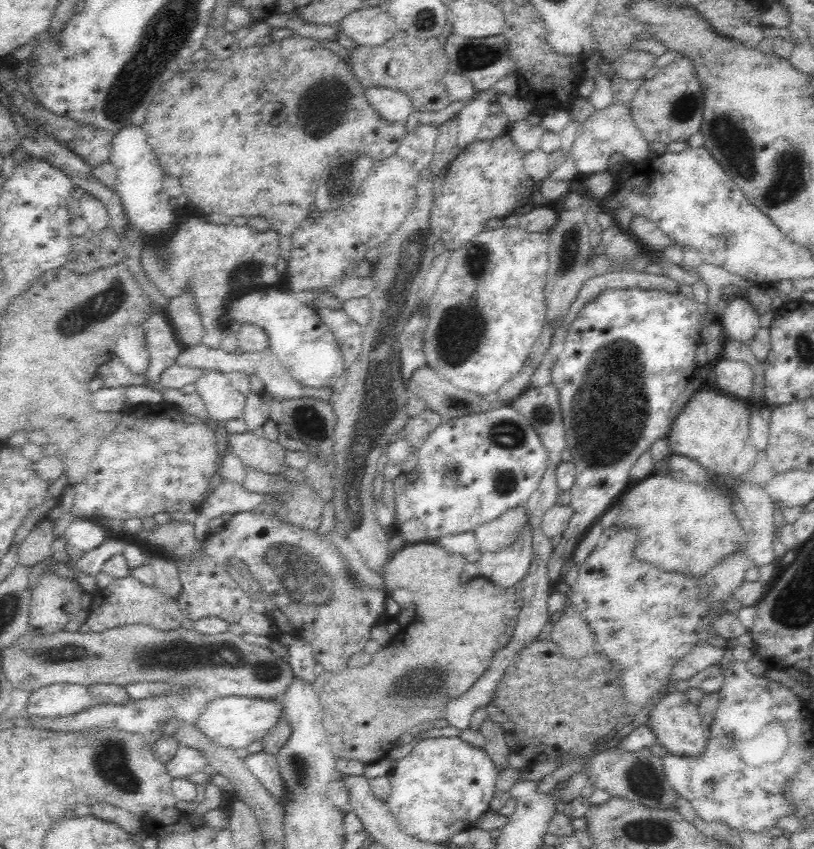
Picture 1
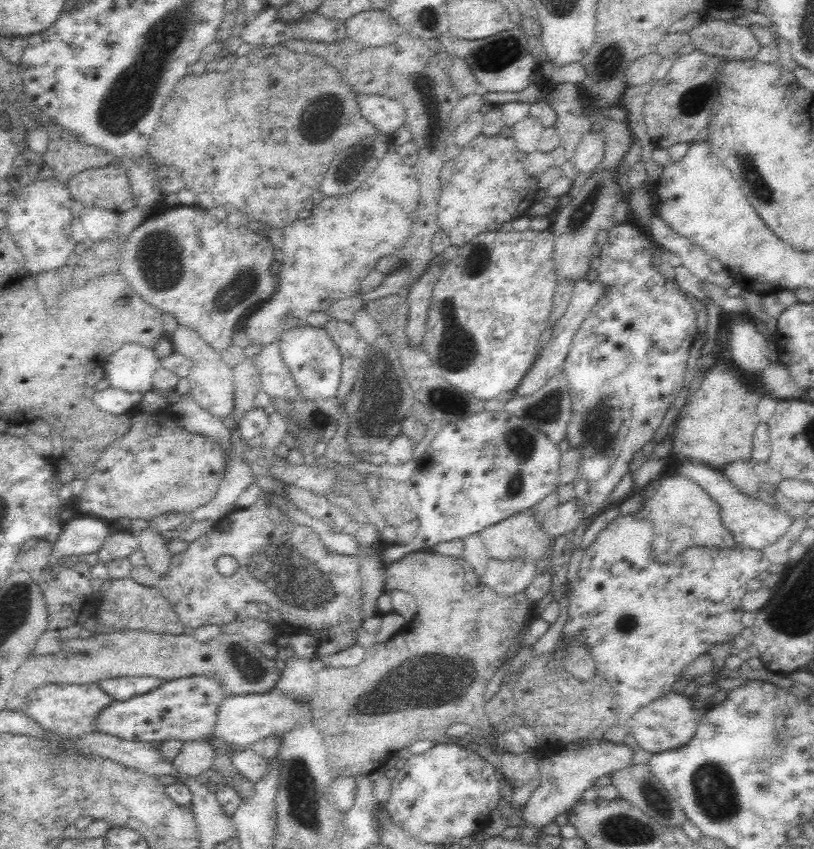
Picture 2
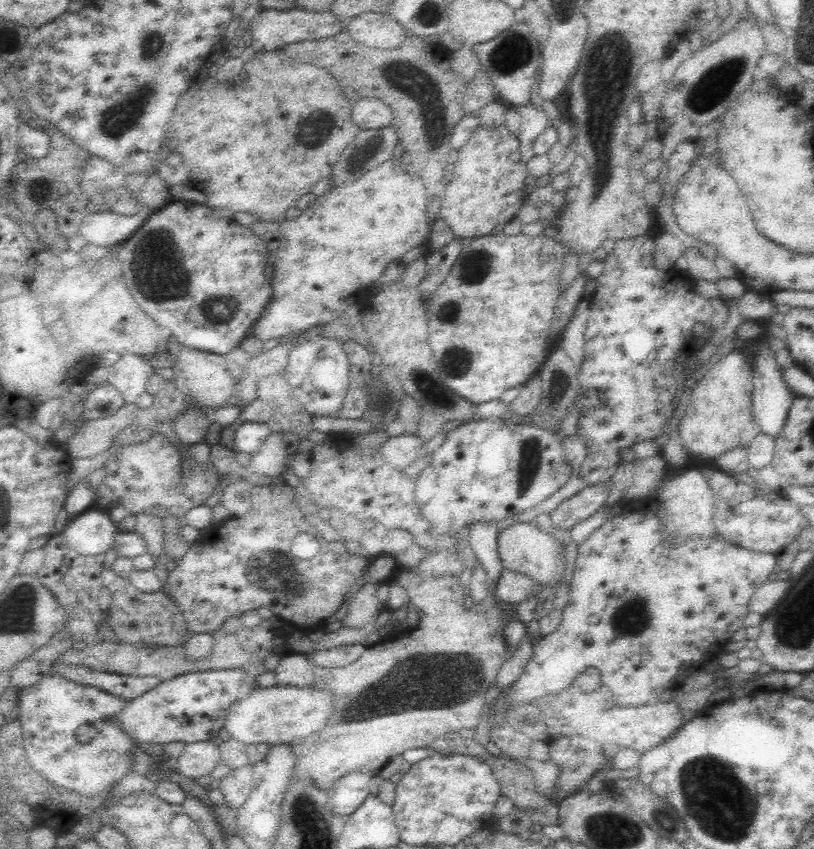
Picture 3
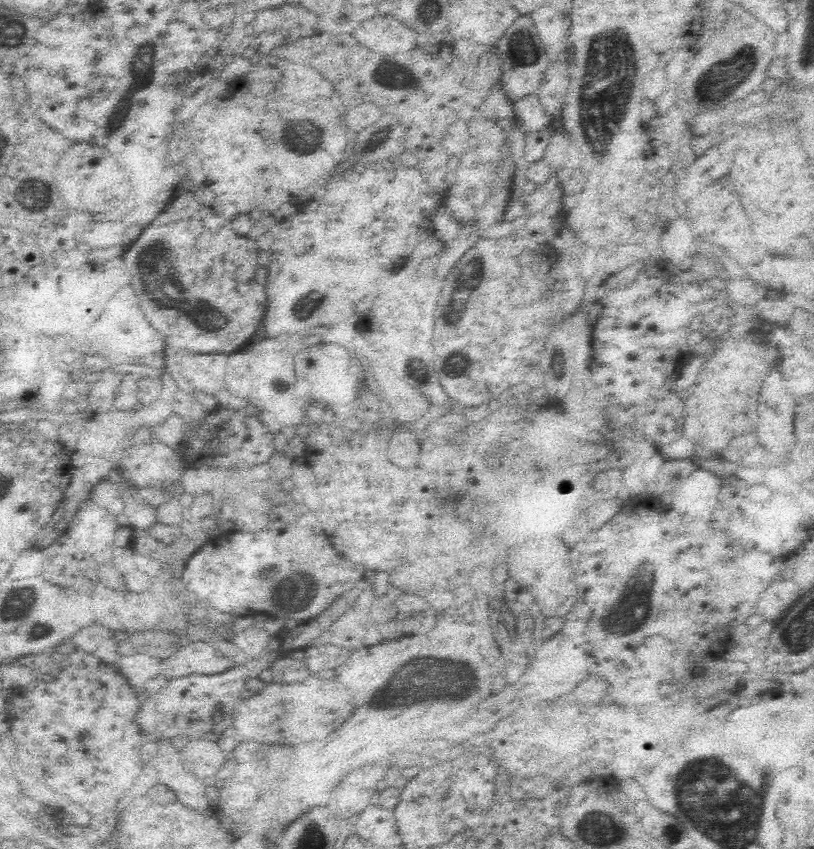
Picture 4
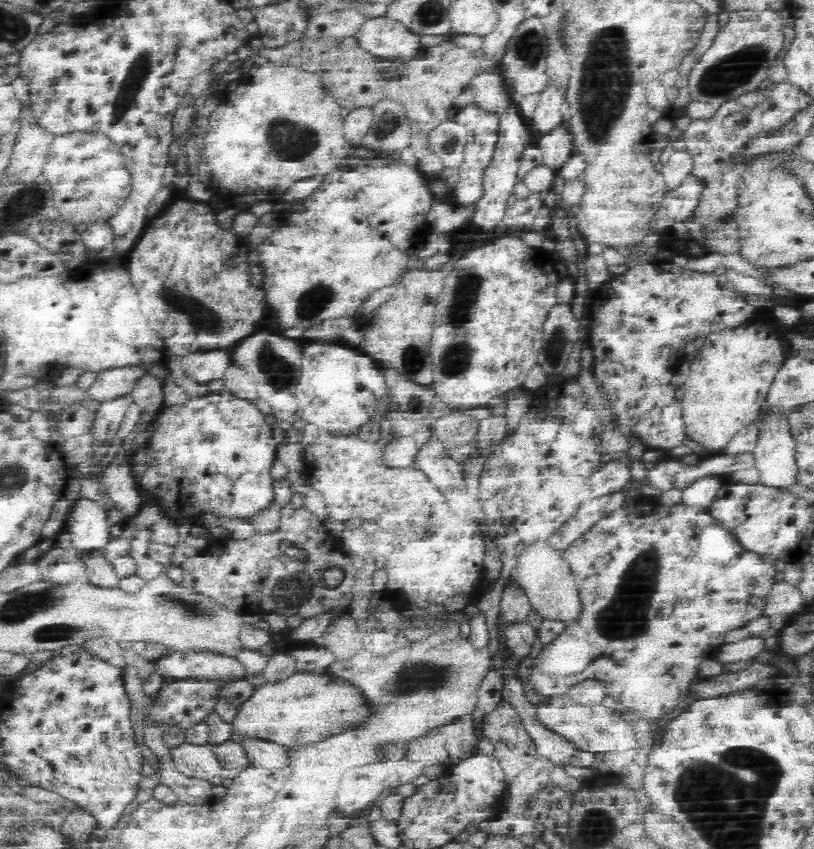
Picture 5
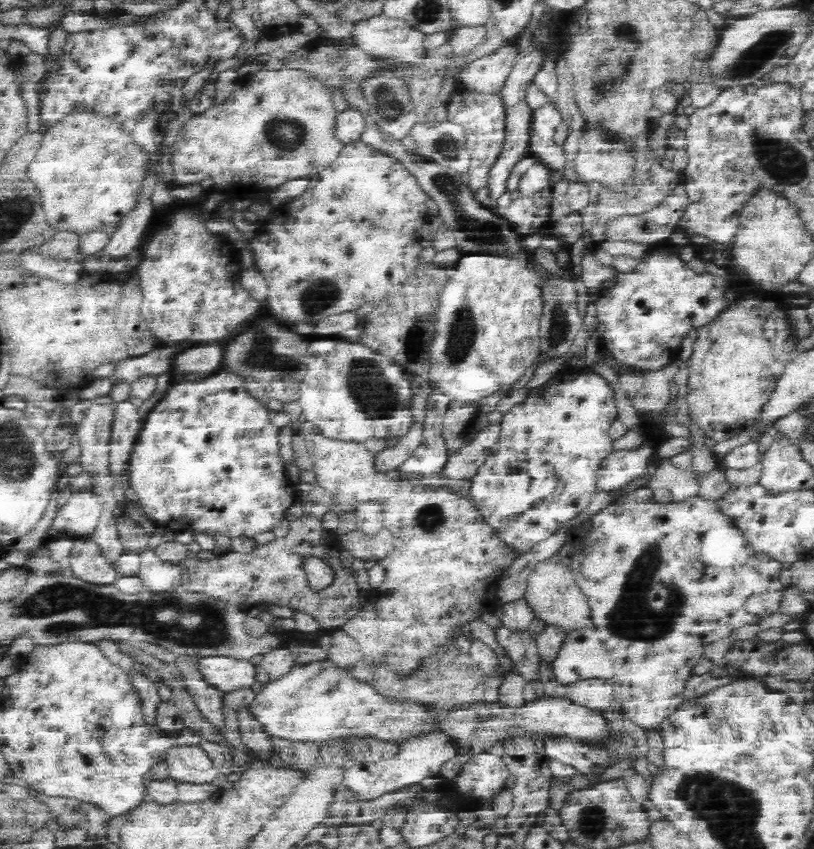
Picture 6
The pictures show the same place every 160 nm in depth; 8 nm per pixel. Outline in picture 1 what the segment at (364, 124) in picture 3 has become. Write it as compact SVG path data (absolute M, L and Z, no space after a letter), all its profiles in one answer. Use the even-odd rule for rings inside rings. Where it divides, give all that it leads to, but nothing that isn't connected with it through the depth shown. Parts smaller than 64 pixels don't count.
M370 87L365 89L366 101L370 107L388 123L406 122L412 114L408 95L391 88Z

